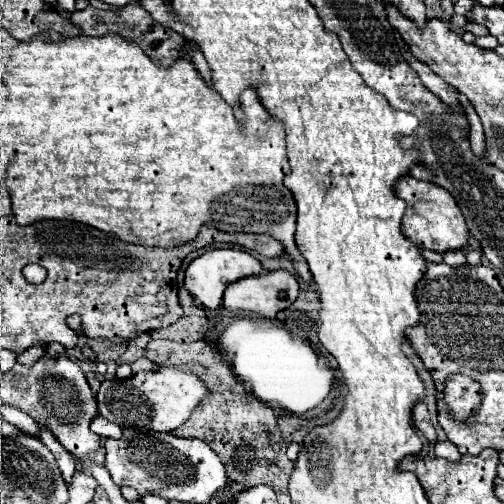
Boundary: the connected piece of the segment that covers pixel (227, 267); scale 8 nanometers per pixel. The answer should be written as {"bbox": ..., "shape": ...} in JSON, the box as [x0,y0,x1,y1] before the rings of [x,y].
{"bbox":[184,248,264,308],"shape":[[[222,248],[222,250],[208,250],[204,252],[202,256],[198,256],[186,270],[186,278],[184,278],[184,286],[188,290],[188,294],[192,298],[196,298],[200,302],[202,308],[218,308],[222,304],[222,296],[224,296],[224,290],[242,280],[242,278],[248,278],[248,276],[258,276],[258,274],[264,274],[264,268],[262,264],[250,256],[248,252],[244,250],[236,250],[236,248]]]}

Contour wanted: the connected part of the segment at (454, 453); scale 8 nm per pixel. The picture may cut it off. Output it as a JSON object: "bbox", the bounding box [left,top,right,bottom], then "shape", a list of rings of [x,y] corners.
{"bbox":[434,440,460,462],"shape":[[[450,440],[436,442],[434,452],[436,452],[438,458],[446,458],[446,460],[452,460],[452,462],[458,462],[460,460],[460,452],[458,452],[458,448]]]}

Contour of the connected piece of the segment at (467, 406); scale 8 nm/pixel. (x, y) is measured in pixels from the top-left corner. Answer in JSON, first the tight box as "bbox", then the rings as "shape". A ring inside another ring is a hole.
{"bbox":[444,376,482,422],"shape":[[[450,376],[444,382],[444,402],[452,410],[454,416],[458,416],[460,422],[464,422],[468,416],[478,412],[482,402],[482,388],[480,382],[476,382],[470,376]]]}

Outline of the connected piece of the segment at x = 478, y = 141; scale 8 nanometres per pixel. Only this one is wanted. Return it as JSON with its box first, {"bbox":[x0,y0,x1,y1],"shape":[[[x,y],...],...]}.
{"bbox":[458,93,486,158],"shape":[[[458,93],[458,100],[467,113],[466,116],[470,125],[469,140],[472,151],[478,158],[486,158],[485,136],[480,118],[464,94]]]}

